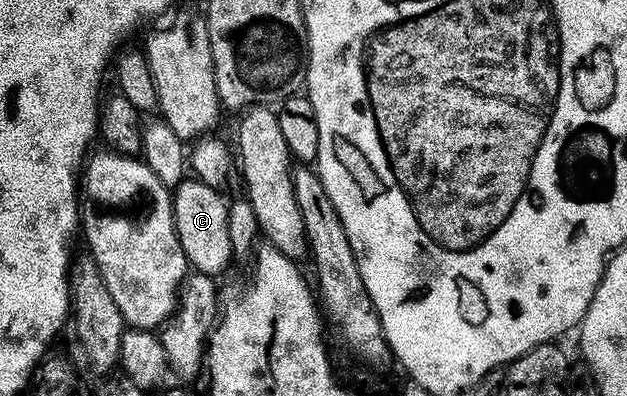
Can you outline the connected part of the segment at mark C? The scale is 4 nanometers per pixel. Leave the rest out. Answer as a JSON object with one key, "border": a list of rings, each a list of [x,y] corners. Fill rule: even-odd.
{"border":[[[185,177],[171,192],[172,213],[176,218],[176,236],[180,239],[184,256],[197,272],[213,277],[219,276],[219,271],[227,269],[234,250],[228,228],[229,204],[218,191],[215,186],[200,179]]]}

